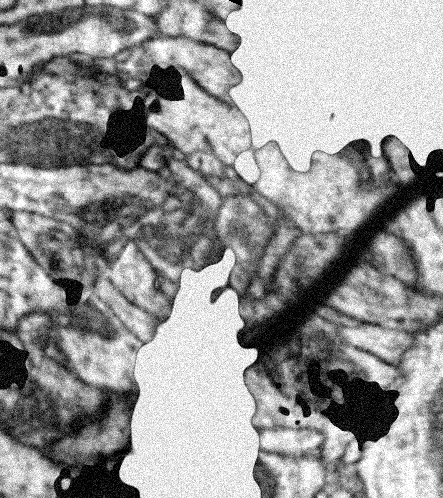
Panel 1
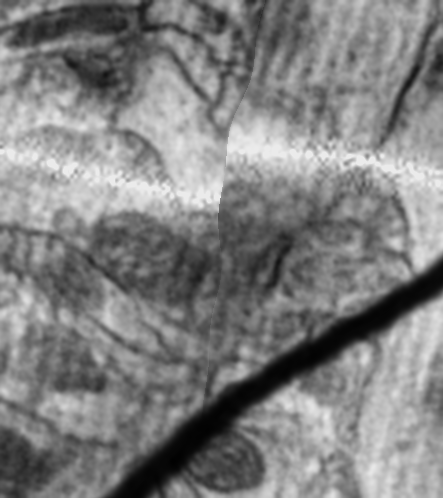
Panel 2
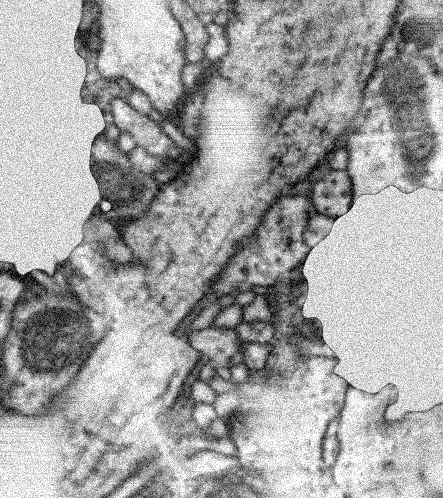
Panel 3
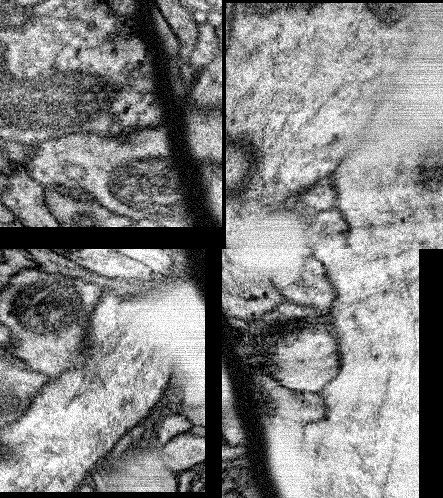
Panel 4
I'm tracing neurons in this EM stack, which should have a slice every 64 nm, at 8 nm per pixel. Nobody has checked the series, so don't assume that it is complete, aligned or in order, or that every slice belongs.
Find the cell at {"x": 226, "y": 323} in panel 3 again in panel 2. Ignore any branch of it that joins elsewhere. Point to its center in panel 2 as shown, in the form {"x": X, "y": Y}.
{"x": 300, "y": 335}

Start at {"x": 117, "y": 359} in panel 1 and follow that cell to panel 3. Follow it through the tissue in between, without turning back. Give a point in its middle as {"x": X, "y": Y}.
{"x": 51, "y": 335}

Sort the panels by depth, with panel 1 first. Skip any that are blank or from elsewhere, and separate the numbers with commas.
1, 2, 4, 3

